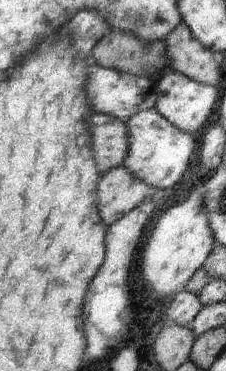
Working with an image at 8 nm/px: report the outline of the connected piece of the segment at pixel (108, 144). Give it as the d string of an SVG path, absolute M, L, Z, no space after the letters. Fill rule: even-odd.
M94 113L88 116L88 128L90 140L98 142L98 146L94 146L94 156L100 172L122 165L128 150L128 133L124 122L104 113Z

